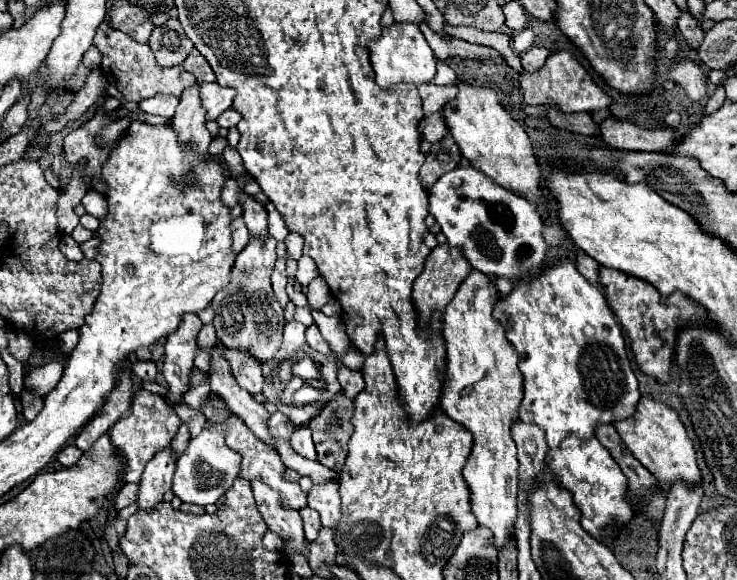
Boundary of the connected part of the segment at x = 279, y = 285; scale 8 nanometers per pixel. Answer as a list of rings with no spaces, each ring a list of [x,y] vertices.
[[[278,259],[274,273],[272,273],[272,289],[274,295],[280,303],[280,307],[286,307],[286,303],[290,301],[288,293],[286,293],[286,283],[288,283],[288,275],[286,275],[286,259]]]

